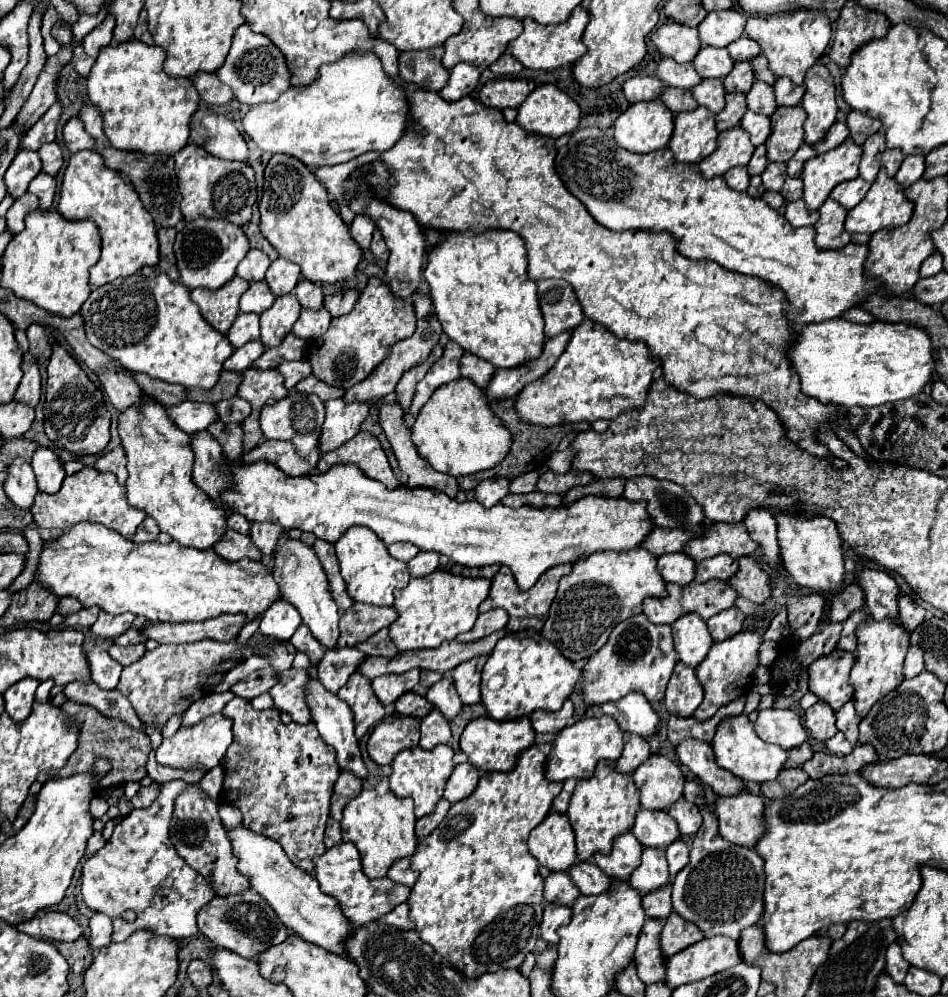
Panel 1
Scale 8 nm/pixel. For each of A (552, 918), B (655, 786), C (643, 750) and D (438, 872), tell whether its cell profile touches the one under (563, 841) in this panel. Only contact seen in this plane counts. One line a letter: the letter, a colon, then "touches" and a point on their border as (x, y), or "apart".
A: apart
B: apart
C: touches (570, 823)
D: touches (539, 824)

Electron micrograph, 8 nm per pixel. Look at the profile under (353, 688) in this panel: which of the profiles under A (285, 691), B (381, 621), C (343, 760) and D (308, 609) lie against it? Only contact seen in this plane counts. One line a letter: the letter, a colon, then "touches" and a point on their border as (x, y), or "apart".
A: apart
B: apart
C: touches (350, 712)
D: apart

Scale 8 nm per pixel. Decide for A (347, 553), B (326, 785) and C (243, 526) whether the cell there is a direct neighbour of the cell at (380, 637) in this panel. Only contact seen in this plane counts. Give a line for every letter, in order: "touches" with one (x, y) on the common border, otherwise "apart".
A: apart
B: apart
C: apart

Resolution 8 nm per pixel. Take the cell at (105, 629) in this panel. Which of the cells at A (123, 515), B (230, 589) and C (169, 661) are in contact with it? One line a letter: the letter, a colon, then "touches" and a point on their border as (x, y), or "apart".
A: apart
B: touches (117, 614)
C: apart

